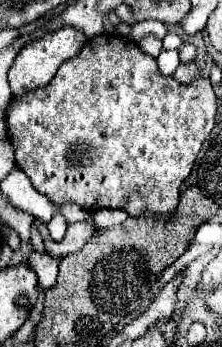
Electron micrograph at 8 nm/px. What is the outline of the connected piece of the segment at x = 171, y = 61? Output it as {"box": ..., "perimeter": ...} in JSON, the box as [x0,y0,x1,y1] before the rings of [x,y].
{"box":[157,50,179,76],"perimeter":[[[163,50],[161,56],[157,58],[157,66],[161,70],[161,74],[167,74],[171,76],[177,66],[179,66],[179,56],[177,56],[177,50]]]}

